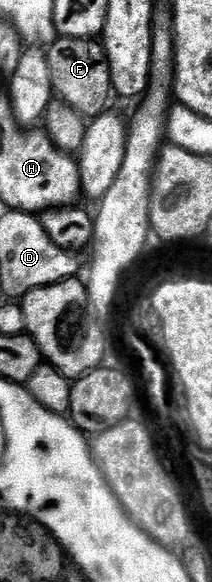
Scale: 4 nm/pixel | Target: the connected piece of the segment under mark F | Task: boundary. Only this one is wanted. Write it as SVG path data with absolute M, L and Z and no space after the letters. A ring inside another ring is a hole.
M57 38L55 42L47 48L48 64L51 67L52 86L55 94L60 95L65 104L73 107L79 114L85 117L95 117L105 114L109 110L108 102L114 99L112 90L112 74L110 73L110 65L108 64L108 54L104 51L103 42L91 39L66 39Z

